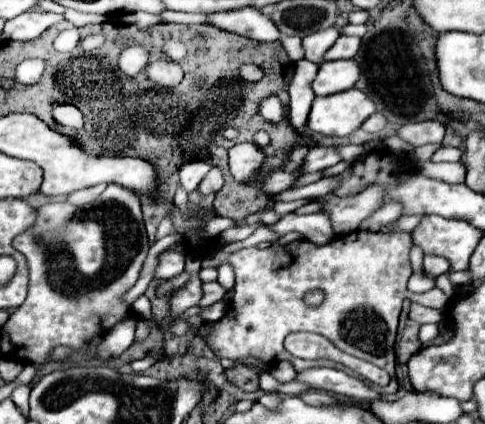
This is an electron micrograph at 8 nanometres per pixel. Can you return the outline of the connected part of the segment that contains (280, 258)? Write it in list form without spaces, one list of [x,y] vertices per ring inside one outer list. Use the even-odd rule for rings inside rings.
[[[353,231],[349,235],[339,235],[325,245],[315,245],[311,241],[291,241],[287,245],[271,245],[269,249],[241,249],[237,253],[216,251],[202,260],[201,267],[218,268],[221,263],[231,263],[235,269],[235,301],[231,309],[219,319],[209,331],[207,345],[215,355],[241,361],[247,357],[259,359],[263,363],[289,361],[297,373],[309,367],[325,367],[325,361],[305,361],[289,355],[283,349],[283,339],[291,331],[313,331],[325,335],[341,351],[369,361],[391,375],[387,387],[377,389],[381,395],[397,391],[395,379],[395,335],[397,319],[405,299],[429,308],[441,309],[449,303],[449,297],[434,287],[423,294],[407,289],[407,279],[411,275],[409,249],[411,233],[371,233]],[[311,289],[321,289],[325,299],[317,307],[305,303],[305,293]]]

